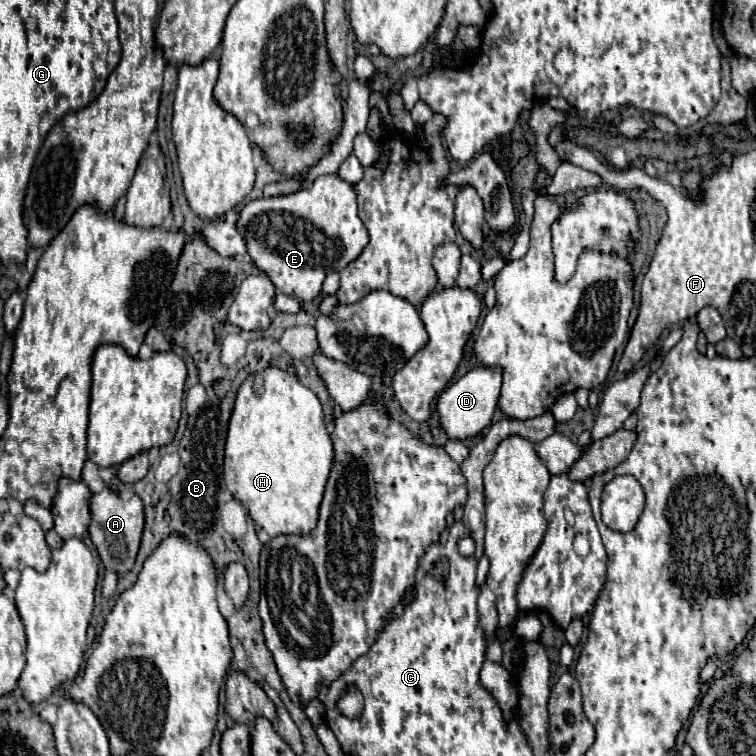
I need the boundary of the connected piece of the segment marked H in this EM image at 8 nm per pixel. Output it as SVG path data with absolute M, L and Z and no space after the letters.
M268 366L262 372L264 394L254 396L250 374L238 388L234 410L228 424L226 452L224 452L224 480L232 496L236 496L246 508L250 518L266 530L270 536L298 534L306 536L312 532L318 520L318 506L332 470L334 450L330 436L324 426L324 410L318 396L300 384L300 380L276 366Z

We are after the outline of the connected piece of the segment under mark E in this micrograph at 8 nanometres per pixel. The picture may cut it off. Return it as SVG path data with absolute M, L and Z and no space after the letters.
M338 174L316 178L310 190L244 204L238 210L236 228L244 236L248 254L258 270L268 274L280 292L294 294L300 302L318 296L326 274L342 270L368 244L368 232L358 218L356 190Z

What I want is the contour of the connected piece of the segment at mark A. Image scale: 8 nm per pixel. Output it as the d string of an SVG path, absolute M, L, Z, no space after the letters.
M104 486L102 492L96 492L90 496L88 506L90 506L90 514L92 514L92 524L88 528L88 534L102 558L104 566L118 574L128 572L134 566L134 558L136 558L136 552L140 546L140 536L142 536L142 528L144 528L142 502L120 500L116 492L112 492L108 486Z

